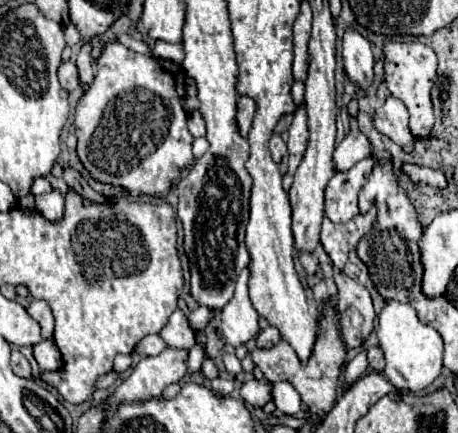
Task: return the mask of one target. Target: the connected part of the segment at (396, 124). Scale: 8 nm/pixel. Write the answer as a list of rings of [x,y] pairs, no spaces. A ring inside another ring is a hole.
[[[390,95],[384,107],[380,107],[374,113],[372,125],[376,131],[380,131],[382,135],[388,135],[396,145],[400,145],[402,151],[406,153],[414,151],[416,137],[408,127],[408,109],[404,107],[404,103],[400,103],[400,99]]]

